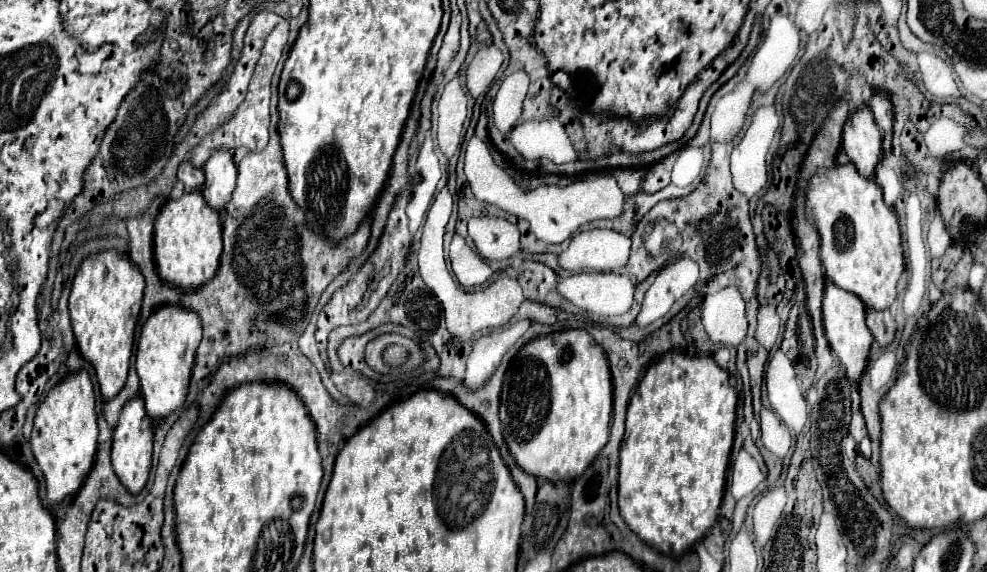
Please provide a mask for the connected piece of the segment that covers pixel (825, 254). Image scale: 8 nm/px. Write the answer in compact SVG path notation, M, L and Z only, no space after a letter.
M853 162L837 164L831 170L819 170L807 190L807 216L821 234L821 260L825 276L841 290L857 294L867 308L887 310L897 298L897 282L905 270L905 260L899 222L895 210L883 202L881 186L877 186L875 180L863 178Z

